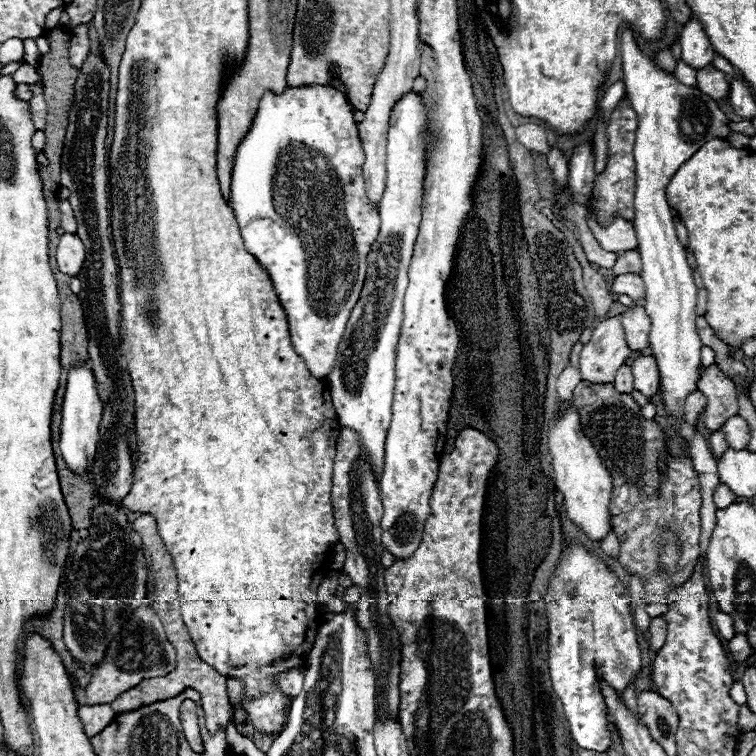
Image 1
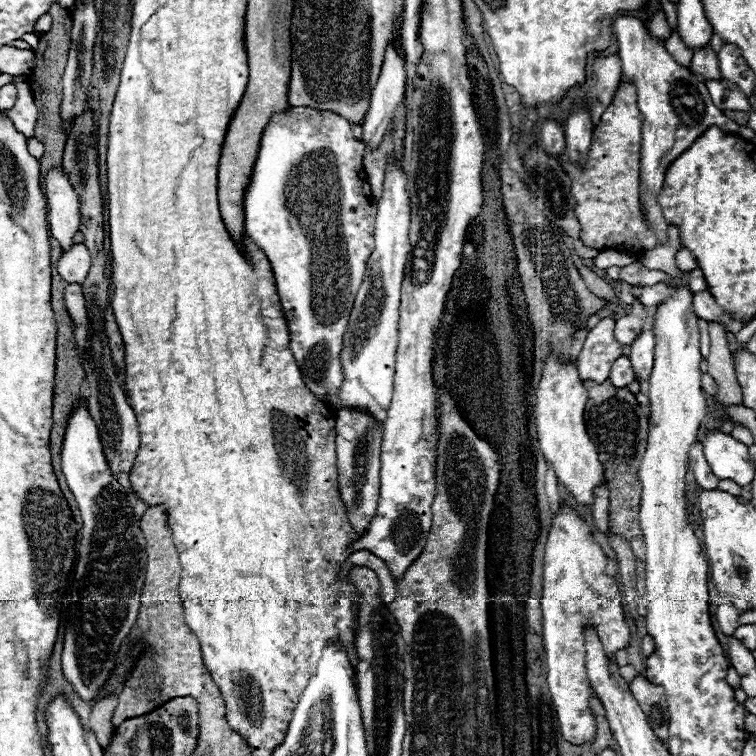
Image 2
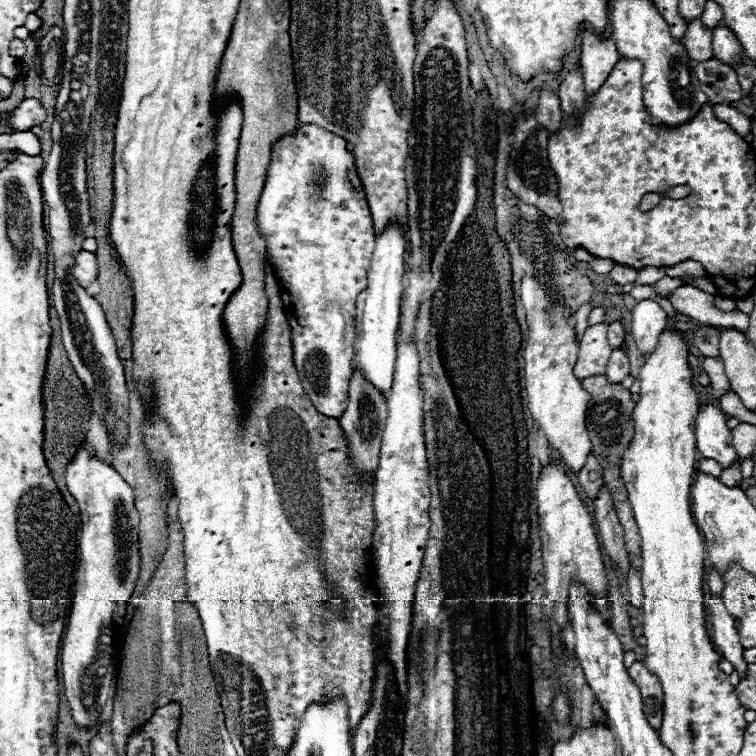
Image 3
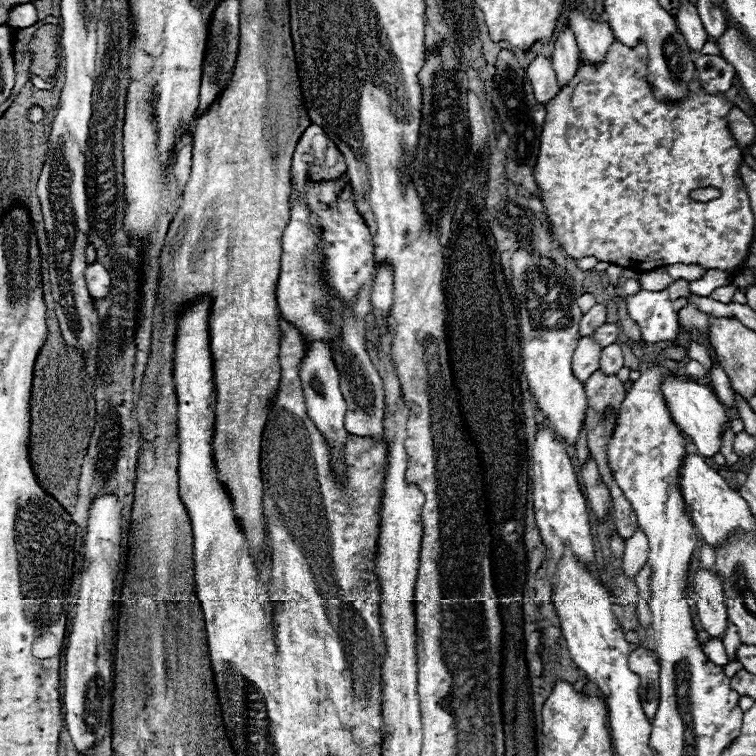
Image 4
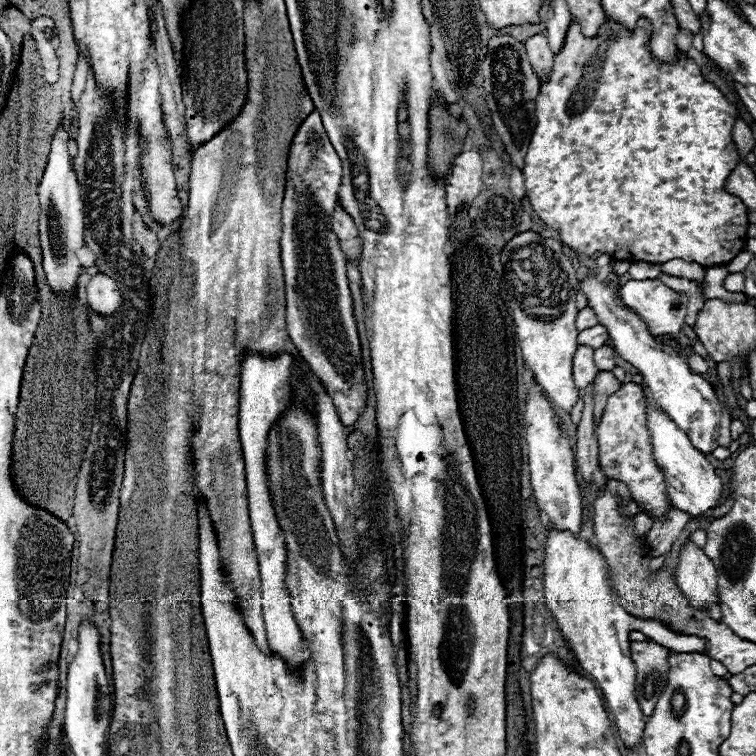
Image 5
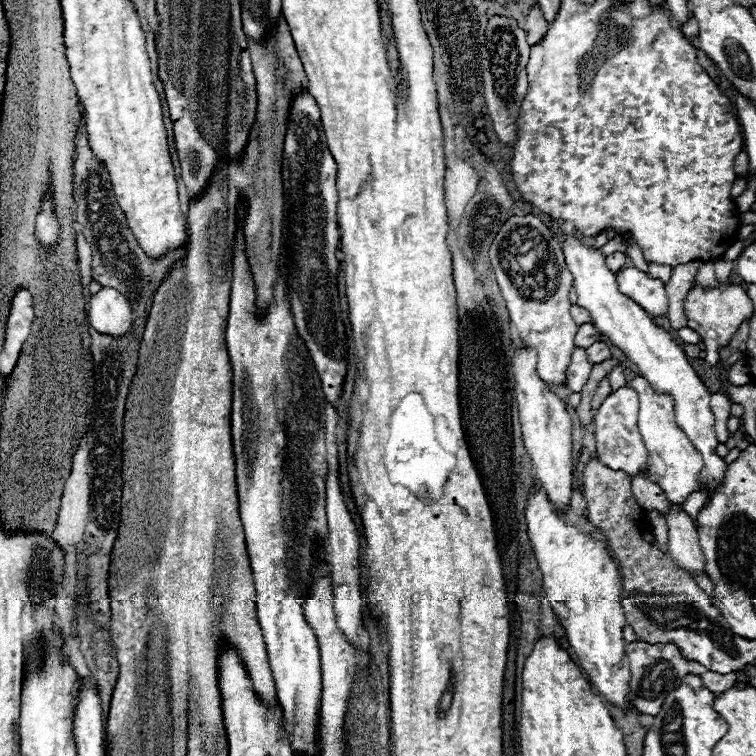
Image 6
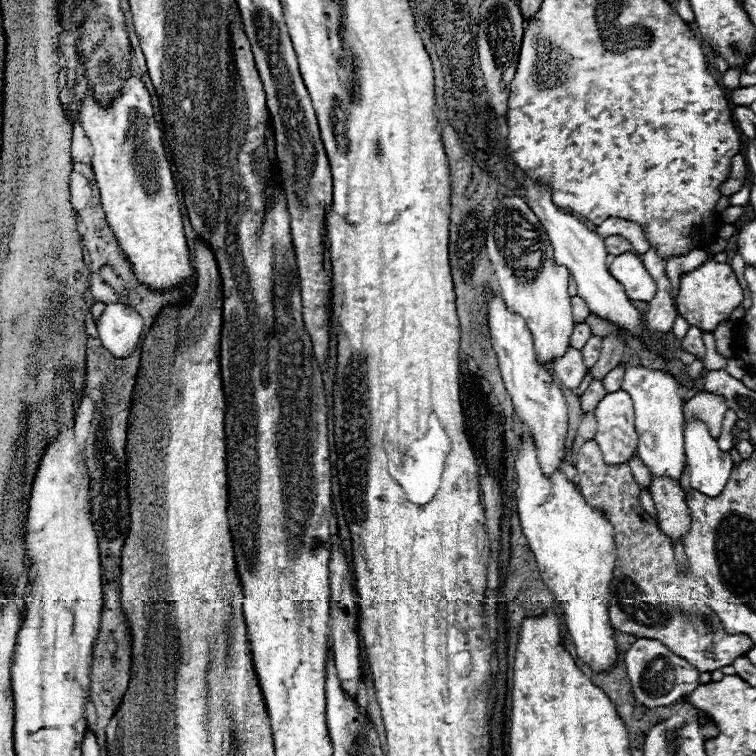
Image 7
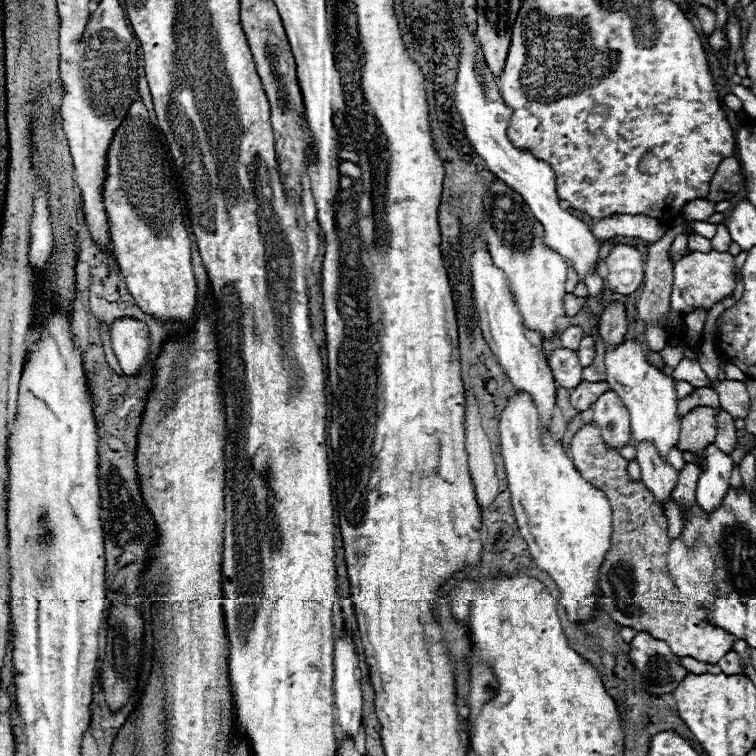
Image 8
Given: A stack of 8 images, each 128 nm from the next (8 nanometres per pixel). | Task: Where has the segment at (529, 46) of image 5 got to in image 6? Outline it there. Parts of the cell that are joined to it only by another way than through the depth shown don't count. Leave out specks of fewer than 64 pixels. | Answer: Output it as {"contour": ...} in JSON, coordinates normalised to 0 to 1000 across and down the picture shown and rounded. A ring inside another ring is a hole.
{"contour":[[[706,5],[701,11],[701,16],[696,19],[696,24],[690,26],[688,32],[693,40],[696,40],[696,48],[698,48],[698,58],[709,58],[720,45],[722,45],[722,26],[717,21],[717,13],[712,5]]]}

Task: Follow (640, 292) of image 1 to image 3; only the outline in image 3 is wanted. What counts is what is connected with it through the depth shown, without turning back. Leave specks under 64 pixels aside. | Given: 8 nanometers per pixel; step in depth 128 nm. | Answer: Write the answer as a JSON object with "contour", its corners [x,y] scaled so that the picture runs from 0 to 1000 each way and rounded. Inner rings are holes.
{"contour":[[[899,378],[884,397],[899,415],[905,415],[926,429],[960,431],[960,434],[976,434],[976,437],[989,437],[989,431],[992,431],[989,415],[984,415],[979,410],[955,413],[952,407],[944,405],[942,389],[929,386],[918,378]]]}

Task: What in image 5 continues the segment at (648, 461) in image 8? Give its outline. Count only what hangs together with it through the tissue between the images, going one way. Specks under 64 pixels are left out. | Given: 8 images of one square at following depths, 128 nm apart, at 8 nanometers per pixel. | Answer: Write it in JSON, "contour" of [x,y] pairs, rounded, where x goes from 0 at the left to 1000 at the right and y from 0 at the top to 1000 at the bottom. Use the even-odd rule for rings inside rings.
{"contour":[[[915,717],[899,725],[894,772],[918,802],[937,804],[950,796],[950,759],[942,741]]]}

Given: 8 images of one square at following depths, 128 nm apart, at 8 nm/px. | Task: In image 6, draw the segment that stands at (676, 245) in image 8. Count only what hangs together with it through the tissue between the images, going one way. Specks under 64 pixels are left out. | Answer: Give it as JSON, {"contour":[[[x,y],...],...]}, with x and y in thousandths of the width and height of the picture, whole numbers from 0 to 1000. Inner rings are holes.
{"contour":[[[918,344],[910,349],[897,349],[889,354],[886,373],[881,376],[881,389],[884,389],[884,423],[892,437],[899,437],[907,431],[907,418],[905,418],[905,394],[923,362],[923,354],[929,352],[929,344]]]}

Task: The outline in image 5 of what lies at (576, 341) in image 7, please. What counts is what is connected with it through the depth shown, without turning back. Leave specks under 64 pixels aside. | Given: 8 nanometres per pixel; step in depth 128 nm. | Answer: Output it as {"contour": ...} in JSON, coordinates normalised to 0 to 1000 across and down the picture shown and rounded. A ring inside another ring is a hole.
{"contour":[[[780,431],[775,437],[770,437],[765,442],[765,455],[767,458],[780,458],[780,460],[791,460],[791,458],[799,458],[804,452],[804,442],[802,442],[802,434],[799,431]]]}

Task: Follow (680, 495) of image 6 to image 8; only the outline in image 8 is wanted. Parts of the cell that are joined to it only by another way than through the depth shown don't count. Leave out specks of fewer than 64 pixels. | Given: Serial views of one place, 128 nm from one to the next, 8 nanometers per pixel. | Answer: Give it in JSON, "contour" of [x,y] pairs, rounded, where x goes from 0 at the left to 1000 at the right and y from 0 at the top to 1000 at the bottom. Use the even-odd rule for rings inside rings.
{"contour":[[[825,450],[815,460],[804,458],[799,466],[799,484],[807,516],[820,524],[820,529],[833,545],[833,566],[839,582],[862,582],[876,606],[881,606],[884,595],[897,587],[899,577],[899,556],[894,550],[897,526],[894,508],[889,505],[889,500],[854,479],[849,458],[841,450]]]}

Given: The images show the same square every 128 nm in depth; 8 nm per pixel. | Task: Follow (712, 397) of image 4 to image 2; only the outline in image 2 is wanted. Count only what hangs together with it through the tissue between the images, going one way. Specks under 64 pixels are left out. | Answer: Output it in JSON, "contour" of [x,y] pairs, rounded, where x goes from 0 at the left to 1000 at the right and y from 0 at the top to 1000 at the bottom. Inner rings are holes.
{"contour":[[[937,569],[931,582],[931,603],[942,624],[955,632],[968,632],[979,643],[987,643],[997,632],[997,614],[992,611],[989,593],[952,569]]]}

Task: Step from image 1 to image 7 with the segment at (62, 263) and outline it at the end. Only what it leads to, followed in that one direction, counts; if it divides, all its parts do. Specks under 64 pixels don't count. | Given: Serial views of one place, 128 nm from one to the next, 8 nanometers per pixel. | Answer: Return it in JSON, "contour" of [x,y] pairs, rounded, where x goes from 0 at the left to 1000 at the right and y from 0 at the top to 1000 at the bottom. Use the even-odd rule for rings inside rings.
{"contour":[[[143,402],[132,426],[130,442],[138,460],[153,474],[169,474],[188,450],[188,418],[169,402]]]}

